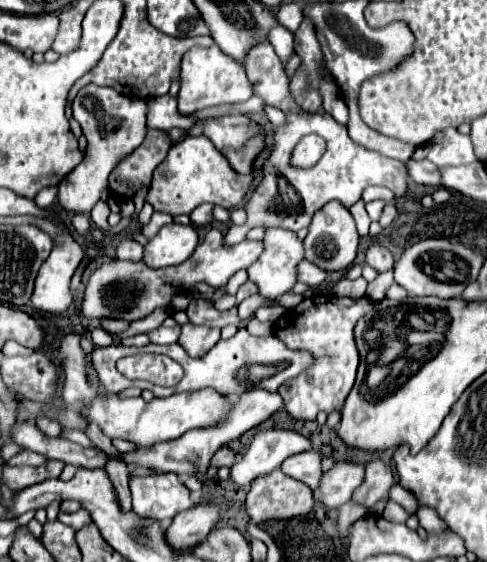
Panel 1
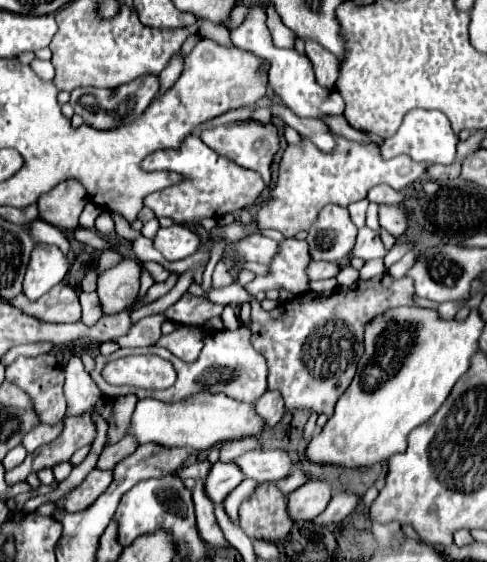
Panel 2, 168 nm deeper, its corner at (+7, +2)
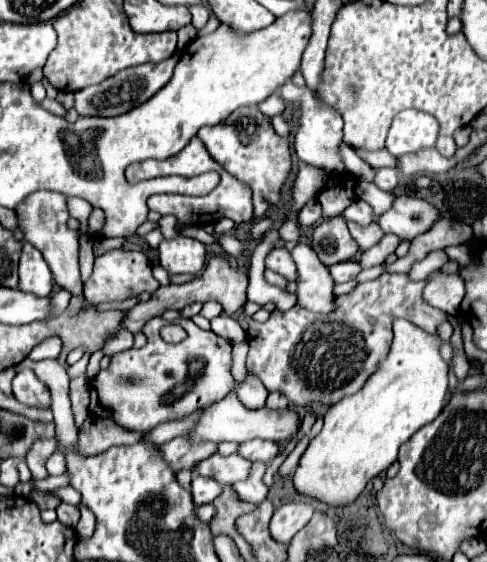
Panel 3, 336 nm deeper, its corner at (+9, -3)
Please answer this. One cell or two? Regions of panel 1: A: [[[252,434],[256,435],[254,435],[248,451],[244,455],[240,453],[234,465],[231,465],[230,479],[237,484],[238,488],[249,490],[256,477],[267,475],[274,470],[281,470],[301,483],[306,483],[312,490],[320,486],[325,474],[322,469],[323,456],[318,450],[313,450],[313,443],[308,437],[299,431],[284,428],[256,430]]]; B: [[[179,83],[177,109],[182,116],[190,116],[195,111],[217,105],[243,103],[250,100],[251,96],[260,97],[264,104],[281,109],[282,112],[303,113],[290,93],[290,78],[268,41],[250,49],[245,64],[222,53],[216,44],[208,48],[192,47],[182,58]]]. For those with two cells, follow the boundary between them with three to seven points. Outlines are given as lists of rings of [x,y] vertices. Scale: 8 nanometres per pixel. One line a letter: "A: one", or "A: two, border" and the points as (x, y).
A: two, border (312, 450), (304, 450), (288, 456), (280, 464), (279, 469)
B: two, border (244, 64), (246, 77), (253, 95)

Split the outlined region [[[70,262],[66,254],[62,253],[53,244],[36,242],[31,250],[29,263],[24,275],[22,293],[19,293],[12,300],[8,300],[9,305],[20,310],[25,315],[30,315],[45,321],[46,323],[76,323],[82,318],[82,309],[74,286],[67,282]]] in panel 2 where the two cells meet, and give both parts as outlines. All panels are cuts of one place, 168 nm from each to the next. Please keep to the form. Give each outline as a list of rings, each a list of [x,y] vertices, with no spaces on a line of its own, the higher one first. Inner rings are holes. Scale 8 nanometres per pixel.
[[[36,242],[27,264],[22,293],[31,301],[40,299],[52,287],[67,281],[69,268],[70,262],[66,254],[57,246]]]
[[[67,281],[58,283],[36,301],[31,301],[24,293],[19,293],[12,300],[8,300],[9,305],[21,313],[55,324],[80,321],[82,309],[79,302],[74,286],[70,286]]]

